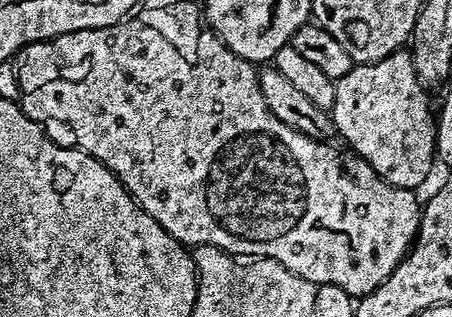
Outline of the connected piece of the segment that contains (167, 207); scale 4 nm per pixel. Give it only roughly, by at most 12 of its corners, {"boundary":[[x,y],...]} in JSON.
{"boundary":[[209,30],[28,44],[68,124],[180,244],[369,296],[422,207],[278,122]]}

